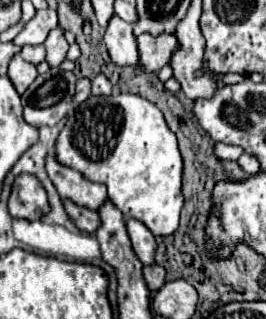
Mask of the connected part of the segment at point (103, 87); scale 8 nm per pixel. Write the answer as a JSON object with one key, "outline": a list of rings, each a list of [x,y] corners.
{"outline":[[[98,74],[92,80],[92,94],[94,96],[110,96],[110,92],[112,92],[112,86],[110,86],[108,78],[104,74]]]}

